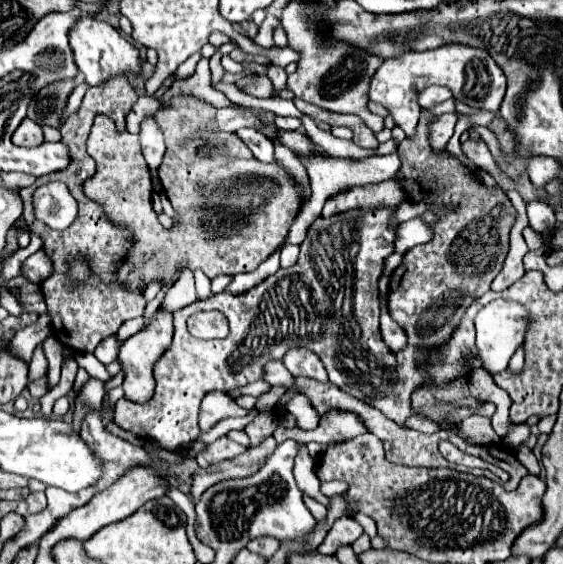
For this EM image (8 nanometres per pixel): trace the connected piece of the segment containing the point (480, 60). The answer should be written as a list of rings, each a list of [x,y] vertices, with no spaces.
[[[445,43],[445,47],[427,49],[427,51],[407,51],[399,57],[387,59],[371,79],[369,99],[385,105],[391,111],[395,123],[407,133],[407,137],[415,135],[417,127],[417,95],[427,85],[445,85],[453,91],[457,101],[463,101],[469,107],[499,113],[499,105],[503,101],[507,79],[501,67],[491,59],[491,55],[479,47],[465,47],[463,43]]]

